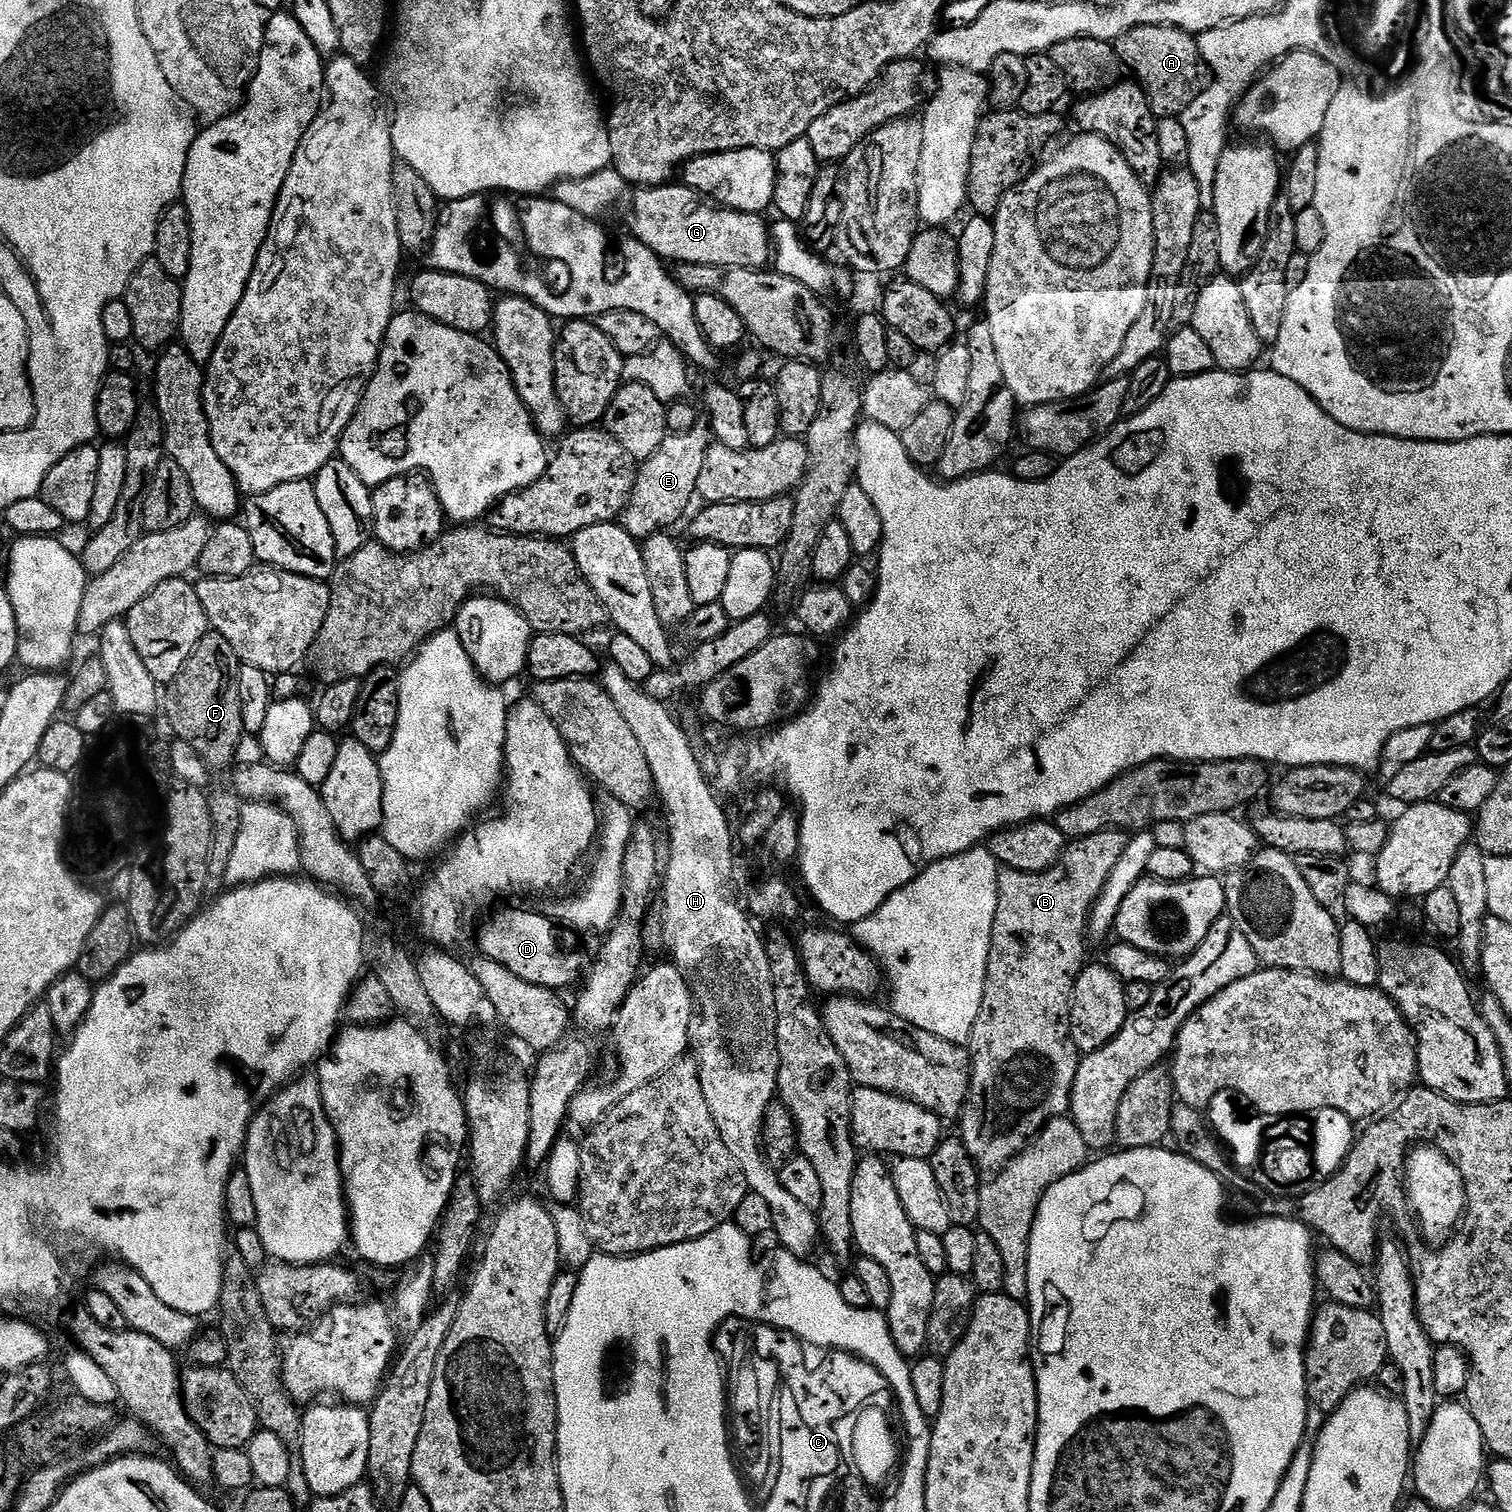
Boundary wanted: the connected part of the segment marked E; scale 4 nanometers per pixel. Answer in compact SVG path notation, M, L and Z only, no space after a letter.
M701 422L694 426L694 430L688 430L681 436L670 434L662 446L658 446L656 453L639 465L632 497L622 513L622 526L636 541L642 542L647 536L671 529L671 524L685 519L684 511L696 496L698 478L702 474L702 462L706 462L709 443L709 425Z

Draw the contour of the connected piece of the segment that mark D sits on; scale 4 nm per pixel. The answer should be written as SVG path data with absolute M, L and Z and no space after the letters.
M504 908L493 920L488 920L481 926L479 955L501 963L506 970L531 985L563 990L562 988L570 987L576 979L581 979L586 960L584 964L578 953L560 948L556 941L555 926L557 927L551 915L527 912L524 908Z

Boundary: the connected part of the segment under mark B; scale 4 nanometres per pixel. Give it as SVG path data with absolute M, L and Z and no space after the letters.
M1106 828L1098 834L1090 834L1081 840L1071 841L1065 847L1062 863L1045 872L1019 872L1013 868L1001 867L998 874L998 910L994 914L994 930L990 942L990 958L986 966L986 986L982 994L982 1010L978 1010L978 1018L974 1018L972 1033L967 1042L967 1049L972 1057L972 1077L968 1083L968 1100L965 1102L962 1115L959 1117L959 1139L963 1140L966 1150L976 1167L984 1174L995 1174L1006 1167L1015 1156L1020 1155L1033 1140L1036 1139L1051 1120L1065 1115L1072 1106L1072 1087L1074 1078L1078 1074L1078 1066L1082 1054L1076 1049L1076 1043L1072 1041L1072 1023L1070 1022L1070 1010L1072 1009L1072 988L1076 985L1076 979L1080 977L1080 969L1085 967L1084 960L1084 936L1088 932L1088 919L1092 917L1092 907L1102 894L1106 886L1106 878L1118 866L1118 858L1122 858L1130 839L1127 831L1119 828Z

